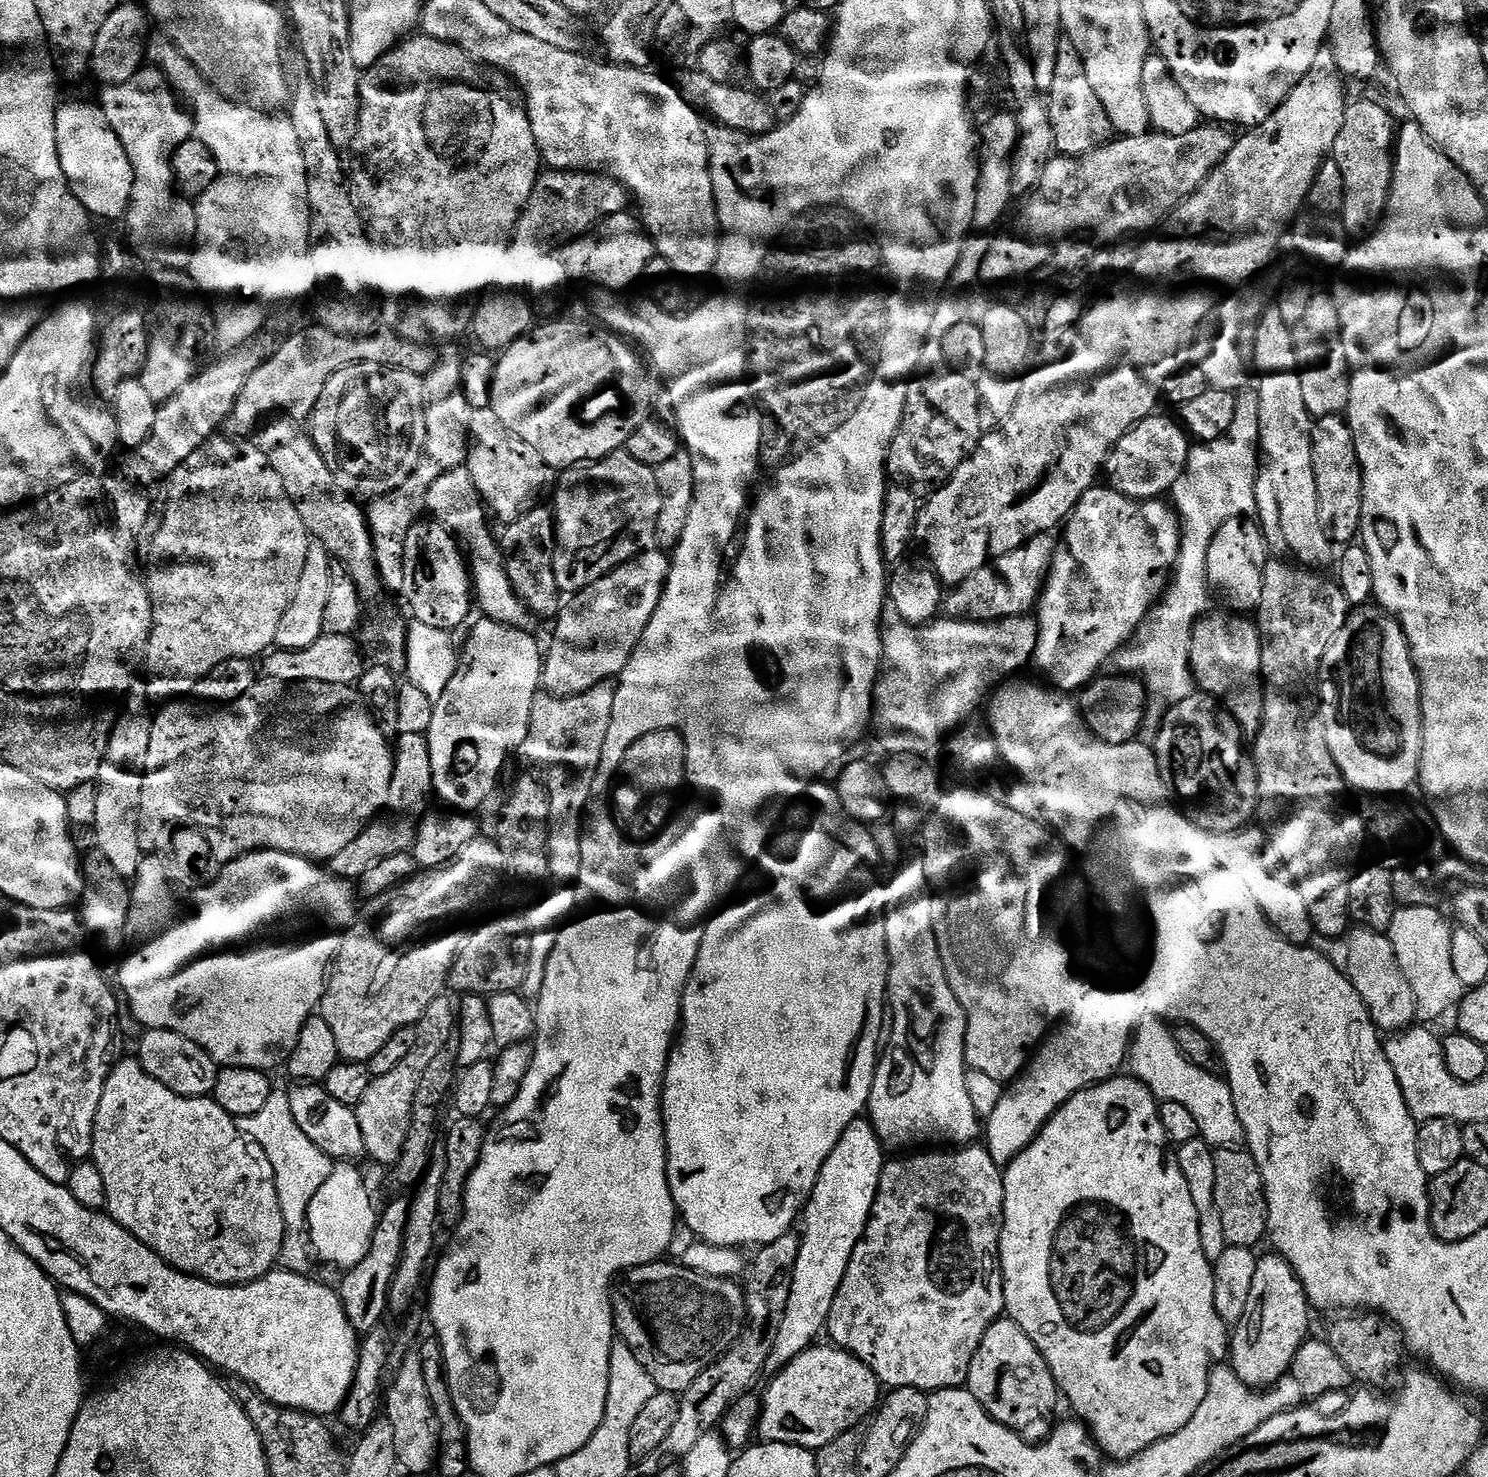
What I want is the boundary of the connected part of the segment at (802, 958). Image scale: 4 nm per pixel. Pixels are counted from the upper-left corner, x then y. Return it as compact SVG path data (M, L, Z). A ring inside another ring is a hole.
M809 830L807 832L797 832L795 834L784 834L780 841L773 843L762 855L758 861L760 872L764 875L764 888L757 890L753 896L748 896L745 900L740 900L737 904L732 904L728 909L717 911L705 923L704 937L700 943L698 950L698 958L692 967L692 973L688 979L688 984L684 988L684 1001L680 1003L680 1027L678 1029L678 1039L673 1043L672 1053L668 1055L668 1065L664 1071L664 1091L660 1093L660 1111L664 1113L664 1145L668 1151L668 1185L670 1186L670 1194L672 1201L676 1204L676 1210L679 1219L682 1221L683 1227L689 1228L695 1234L697 1241L713 1244L714 1246L722 1246L723 1248L739 1249L740 1244L756 1244L755 1246L763 1246L774 1242L778 1238L785 1236L793 1227L792 1223L797 1223L798 1217L801 1215L802 1209L808 1203L808 1196L814 1190L814 1186L818 1182L818 1174L822 1170L822 1166L826 1162L826 1158L830 1158L830 1150L834 1150L834 1146L838 1146L838 1138L842 1138L842 1134L846 1130L846 1126L850 1126L850 1122L854 1122L867 1109L868 1099L870 1098L870 1090L874 1082L874 1074L876 1073L876 1065L878 1063L878 1049L882 1044L882 1032L880 1036L880 1027L885 1027L886 1024L886 993L888 991L888 943L886 942L886 926L884 925L884 913L888 907L888 890L883 883L872 884L867 888L866 885L871 882L873 874L867 867L862 866L861 862L856 859L848 849L841 848L838 843L833 841L831 837L821 830ZM860 883L856 888L856 896L848 896L845 900L835 900L835 896L839 894L840 888L848 888L851 884Z

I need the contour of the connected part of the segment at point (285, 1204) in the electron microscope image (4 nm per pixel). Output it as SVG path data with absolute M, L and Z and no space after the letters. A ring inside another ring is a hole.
M287 1102L278 1104L267 1104L262 1106L262 1110L258 1110L258 1114L237 1116L235 1121L249 1140L258 1142L258 1146L266 1150L266 1158L270 1158L270 1166L274 1166L274 1182L278 1186L278 1202L282 1206L284 1219L284 1241L279 1267L285 1272L308 1274L313 1271L311 1268L314 1265L314 1256L308 1242L308 1207L314 1198L316 1187L330 1178L334 1161L322 1154L322 1150L318 1150L318 1146L314 1146L314 1142L310 1142L306 1134L302 1134Z

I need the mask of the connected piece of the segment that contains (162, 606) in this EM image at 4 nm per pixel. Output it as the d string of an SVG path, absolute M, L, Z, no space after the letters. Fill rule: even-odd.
M217 434L207 440L178 470L167 477L168 488L166 495L166 510L164 521L158 529L158 534L151 537L152 549L148 552L148 572L146 571L146 583L148 586L148 597L152 603L152 629L148 635L148 646L146 649L146 664L148 660L148 672L152 677L148 680L147 695L153 696L160 702L168 702L173 698L187 697L194 690L194 686L214 666L222 666L222 662L230 662L230 658L260 658L275 645L278 625L282 622L282 614L294 602L294 594L298 591L298 582L302 578L302 569L306 567L306 550L310 543L310 533L304 524L302 514L294 506L290 494L286 494L286 486L282 486L282 478L274 471L274 466L262 454L259 443L248 438L229 438L224 434Z

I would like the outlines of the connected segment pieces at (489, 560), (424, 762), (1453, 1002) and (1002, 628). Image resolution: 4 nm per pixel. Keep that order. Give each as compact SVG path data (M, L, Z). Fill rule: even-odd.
M467 467L455 468L437 476L428 493L424 495L424 506L429 513L432 511L436 515L433 516L435 523L447 528L467 551L468 548L472 551L472 556L470 555L472 590L475 603L484 611L481 613L487 619L497 620L515 628L527 629L528 623L533 623L534 617L518 598L506 574L504 556L500 553L500 541L497 533L492 533L492 528L488 525L489 513L474 486L474 478L470 478Z
M400 734L395 737L392 754L392 781L390 782L390 798L388 808L396 812L413 812L414 816L392 816L389 820L377 818L367 824L339 854L334 854L330 861L332 875L349 882L359 881L378 862L386 858L394 858L394 854L409 851L416 837L417 818L429 811L428 799L433 799L432 771L430 770L430 746L425 734Z
M1425 904L1397 907L1386 933L1394 946L1398 966L1402 966L1402 974L1406 974L1406 982L1410 982L1414 992L1417 1017L1424 1022L1440 1020L1448 1011L1449 1015L1464 999L1466 991L1458 974L1454 974L1453 925L1450 920L1448 925L1447 918L1432 907Z
M885 603L884 613L880 619L880 637L882 638L882 650L884 659L880 670L880 679L876 682L874 693L874 732L880 739L880 744L888 754L918 754L928 756L931 748L936 748L940 744L940 739L947 734L951 728L956 728L976 707L983 705L989 699L990 693L1001 682L1007 681L1013 674L1020 674L1027 664L1033 663L1038 646L1038 634L1040 633L1040 622L1035 615L1025 614L1023 616L1011 616L1005 620L995 622L977 622L975 620L953 620L951 618L937 618L931 624L921 624L919 626L906 622L902 614L892 604Z

